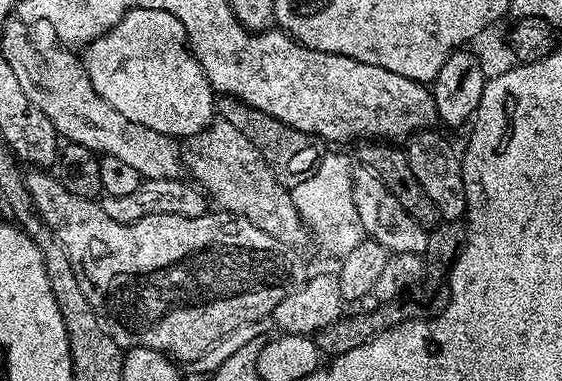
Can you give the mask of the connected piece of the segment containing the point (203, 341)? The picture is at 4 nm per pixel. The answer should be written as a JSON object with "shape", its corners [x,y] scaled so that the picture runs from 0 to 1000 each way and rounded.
{"shape":[[[75,438],[55,441],[52,451],[44,457],[50,512],[57,512],[57,533],[71,564],[71,575],[78,575],[78,585],[85,585],[93,617],[100,617],[100,627],[107,627],[114,659],[121,664],[121,690],[128,690],[128,714],[133,717],[135,735],[142,740],[142,753],[149,761],[157,795],[164,795],[164,816],[171,816],[185,869],[192,869],[192,879],[199,879],[199,890],[206,890],[206,900],[221,921],[242,911],[263,911],[270,921],[285,921],[301,932],[317,953],[356,942],[356,932],[363,932],[372,913],[381,911],[388,895],[395,895],[400,882],[409,879],[422,861],[432,861],[452,843],[479,835],[488,819],[491,795],[498,795],[498,785],[518,780],[548,732],[544,696],[530,677],[532,656],[528,651],[498,638],[498,630],[488,627],[472,606],[463,606],[461,596],[452,596],[427,564],[400,554],[383,554],[384,559],[370,554],[359,570],[279,559],[263,564],[242,585],[206,585],[206,575],[198,575],[181,551],[180,535],[173,525],[128,512],[110,478],[103,475],[94,451]]]}

